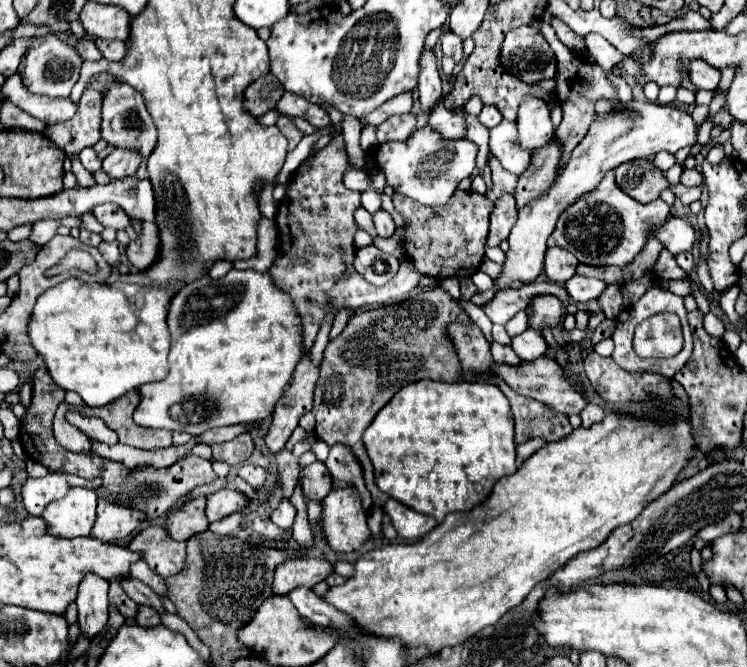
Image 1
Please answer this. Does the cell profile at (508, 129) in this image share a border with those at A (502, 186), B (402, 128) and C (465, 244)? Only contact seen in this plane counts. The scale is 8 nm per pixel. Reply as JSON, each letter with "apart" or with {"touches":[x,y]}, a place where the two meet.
{"A":{"touches":[502,166]},"B":"apart","C":"apart"}

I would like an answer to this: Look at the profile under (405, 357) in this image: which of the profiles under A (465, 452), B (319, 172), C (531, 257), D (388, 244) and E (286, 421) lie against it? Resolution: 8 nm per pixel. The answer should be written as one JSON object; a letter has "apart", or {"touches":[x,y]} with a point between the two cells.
{"A":{"touches":[379,411]},"B":{"touches":[391,304]},"C":"apart","D":"apart","E":{"touches":[315,387]}}

